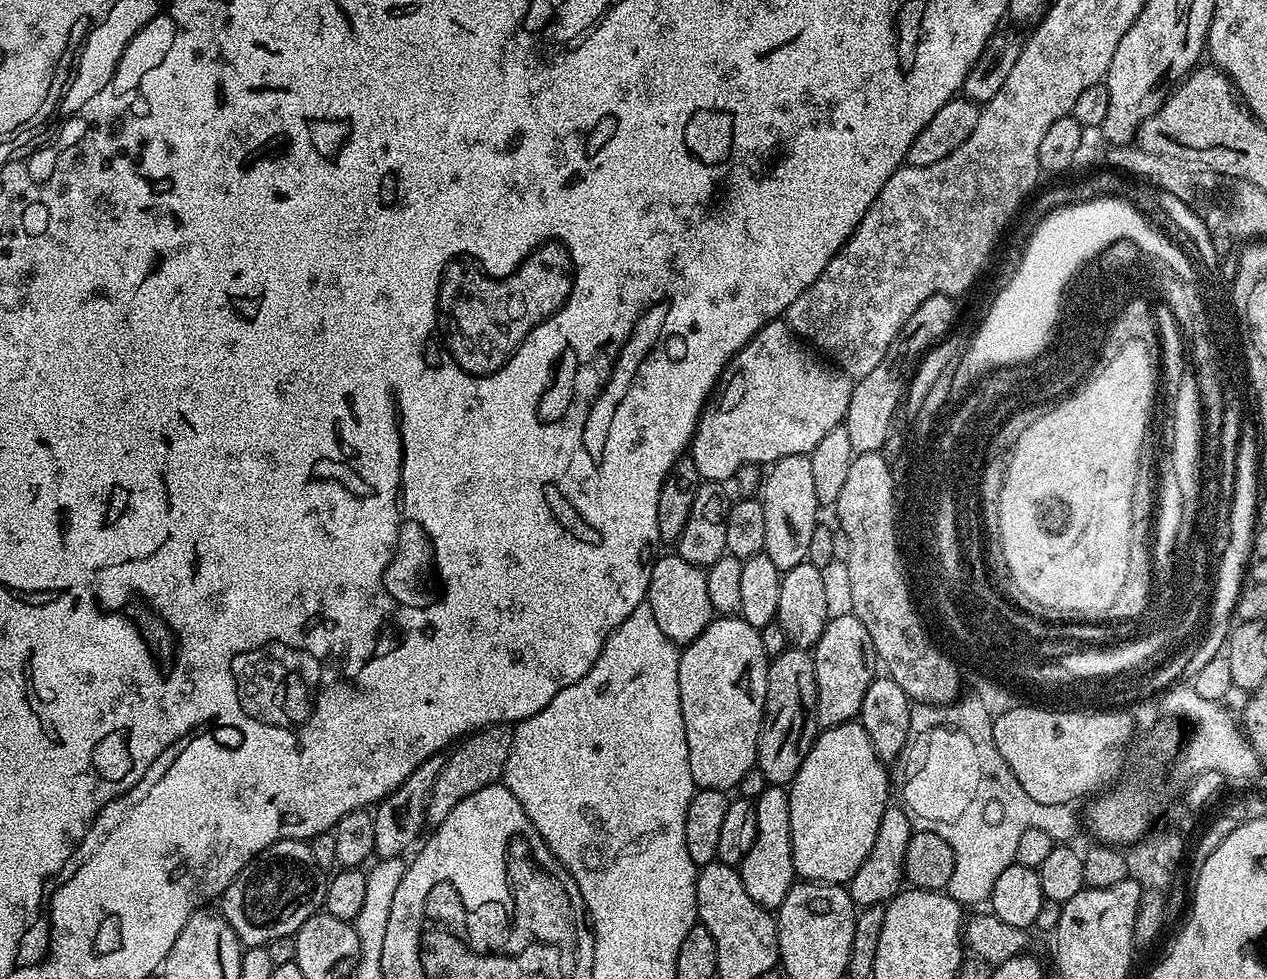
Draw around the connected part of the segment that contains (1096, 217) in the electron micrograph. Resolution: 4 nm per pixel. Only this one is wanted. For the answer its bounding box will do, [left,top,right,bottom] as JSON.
[956,196,1197,384]

